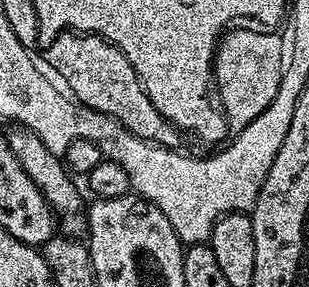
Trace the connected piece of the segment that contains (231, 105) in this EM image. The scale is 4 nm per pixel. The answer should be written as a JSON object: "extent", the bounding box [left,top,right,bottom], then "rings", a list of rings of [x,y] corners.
{"extent":[213,25,287,133],"rings":[[[249,25],[238,27],[241,27],[238,31],[226,30],[213,55],[215,95],[233,133],[251,125],[251,121],[255,121],[255,117],[259,117],[259,113],[275,101],[275,93],[279,93],[281,84],[281,72],[287,62],[287,47],[285,51],[280,37],[273,35],[277,33],[254,29]]]}

